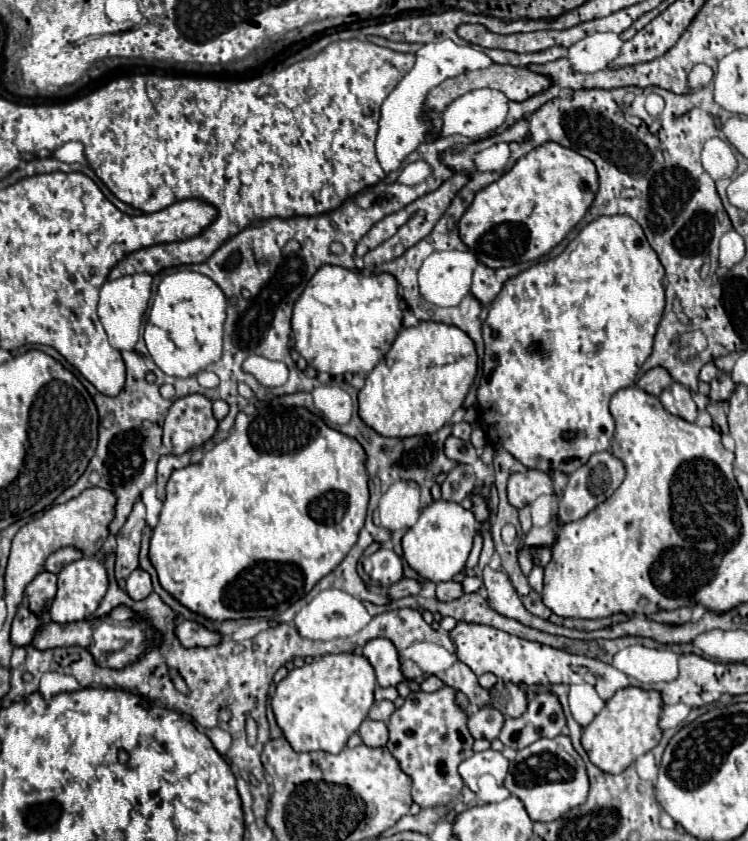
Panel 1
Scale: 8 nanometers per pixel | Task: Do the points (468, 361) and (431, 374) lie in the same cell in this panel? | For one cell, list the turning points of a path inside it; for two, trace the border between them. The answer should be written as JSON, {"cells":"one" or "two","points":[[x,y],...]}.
{"cells":"one","points":[[449,371]]}

